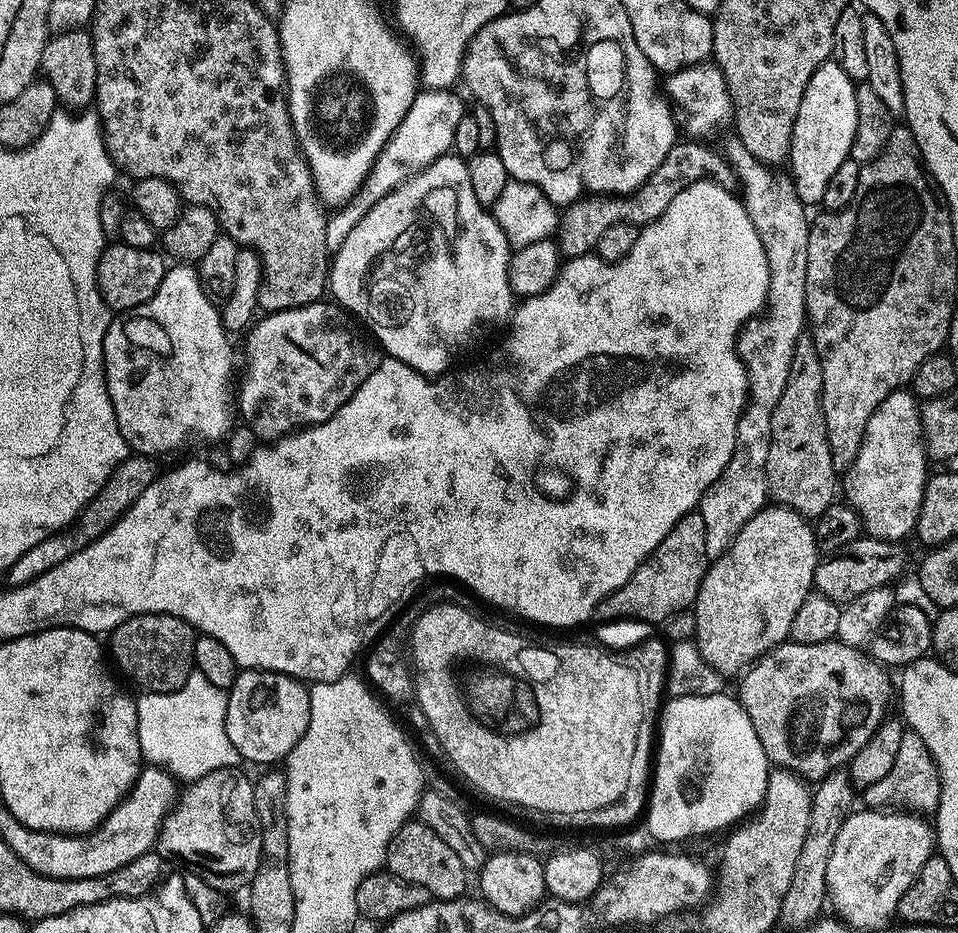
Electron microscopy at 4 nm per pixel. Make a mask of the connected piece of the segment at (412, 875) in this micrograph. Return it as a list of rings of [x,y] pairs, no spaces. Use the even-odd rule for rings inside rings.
[[[413,818],[403,824],[394,834],[394,838],[388,847],[387,871],[392,875],[410,882],[414,886],[423,886],[430,890],[433,898],[438,900],[454,900],[465,895],[464,887],[468,884],[469,869],[462,866],[458,854],[430,830],[430,826],[420,823],[419,819]]]

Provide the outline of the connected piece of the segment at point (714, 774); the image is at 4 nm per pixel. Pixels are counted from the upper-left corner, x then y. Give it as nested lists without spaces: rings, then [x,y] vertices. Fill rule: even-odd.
[[[728,695],[673,696],[667,701],[668,705],[663,705],[664,712],[662,708],[659,713],[658,747],[654,752],[654,775],[650,780],[646,821],[649,834],[661,840],[664,843],[661,845],[672,846],[675,840],[731,829],[751,817],[764,803],[770,761],[766,750],[762,750],[762,742],[758,742],[758,734],[754,734],[754,722],[750,722],[739,699]]]

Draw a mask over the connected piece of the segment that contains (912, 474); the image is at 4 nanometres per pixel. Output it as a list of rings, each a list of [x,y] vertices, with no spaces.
[[[911,391],[891,392],[870,414],[866,430],[862,434],[862,446],[858,456],[842,476],[842,496],[846,503],[860,515],[863,531],[874,540],[903,541],[903,536],[911,537],[920,517],[920,507],[924,497],[924,487],[930,475],[929,457],[924,447],[924,432],[920,429],[920,410],[916,396]]]

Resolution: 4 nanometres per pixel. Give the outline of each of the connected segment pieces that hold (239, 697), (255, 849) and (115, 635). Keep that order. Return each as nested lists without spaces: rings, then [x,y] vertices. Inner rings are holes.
[[[249,668],[237,675],[234,686],[227,689],[226,734],[238,750],[241,761],[276,766],[287,761],[290,750],[298,746],[306,726],[310,726],[309,685],[281,672]]]
[[[239,767],[223,768],[191,781],[169,808],[158,841],[161,857],[177,860],[188,870],[199,870],[210,887],[219,888],[224,894],[235,888],[247,889],[262,854],[262,829],[258,810],[254,810],[253,781],[240,771]]]
[[[143,612],[112,629],[110,656],[114,664],[116,659],[115,667],[120,667],[140,690],[173,692],[186,686],[192,677],[197,635],[196,629],[180,616],[171,616],[169,612]]]

